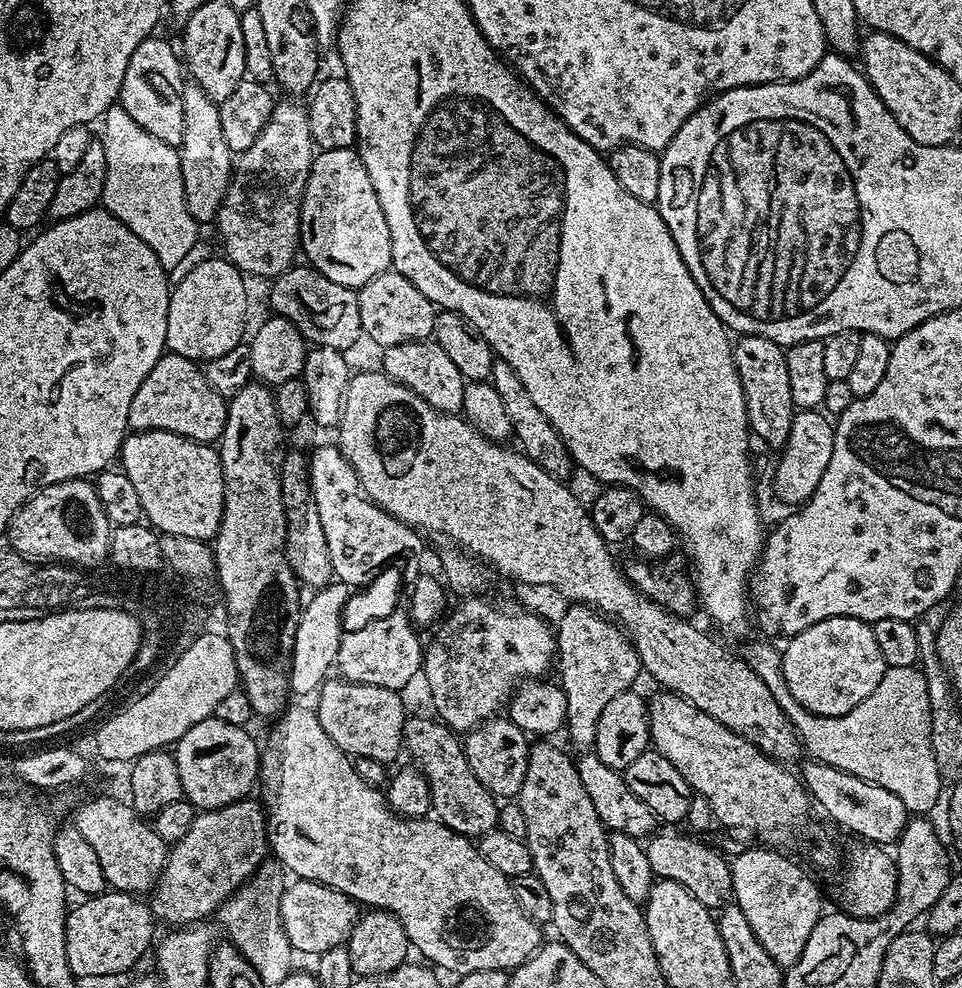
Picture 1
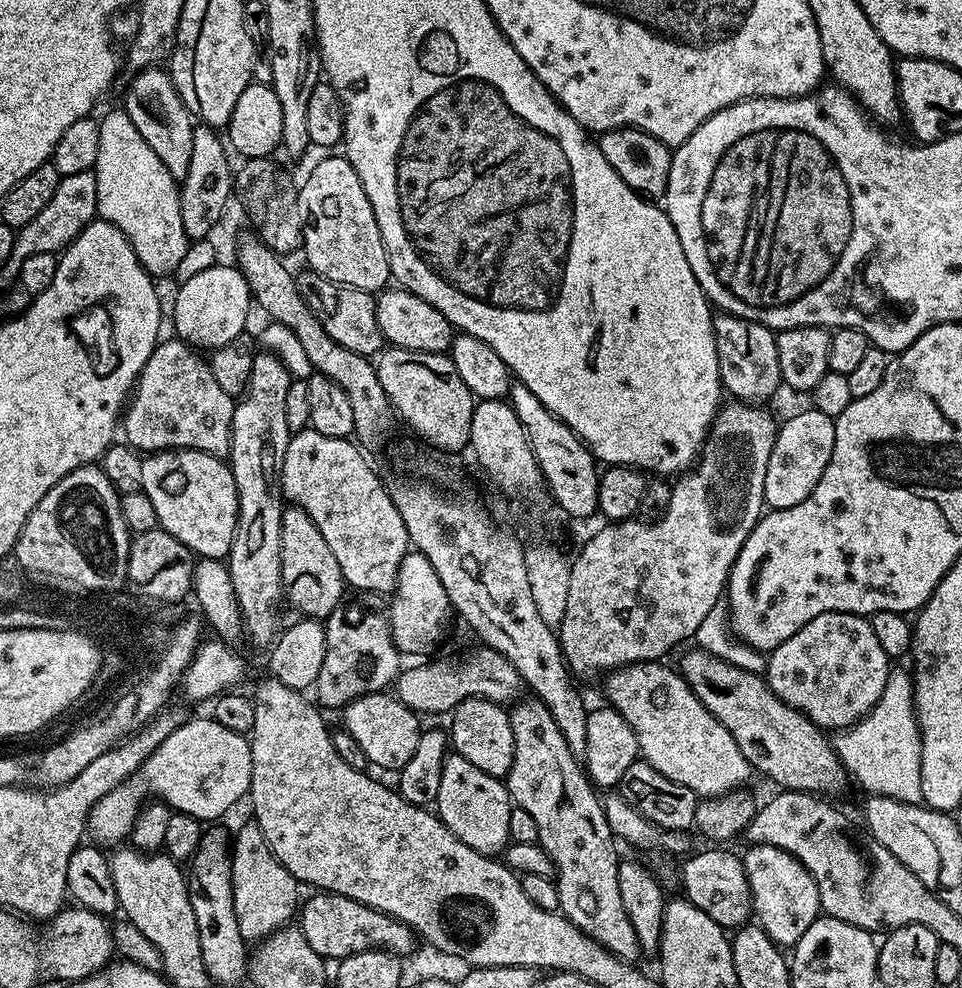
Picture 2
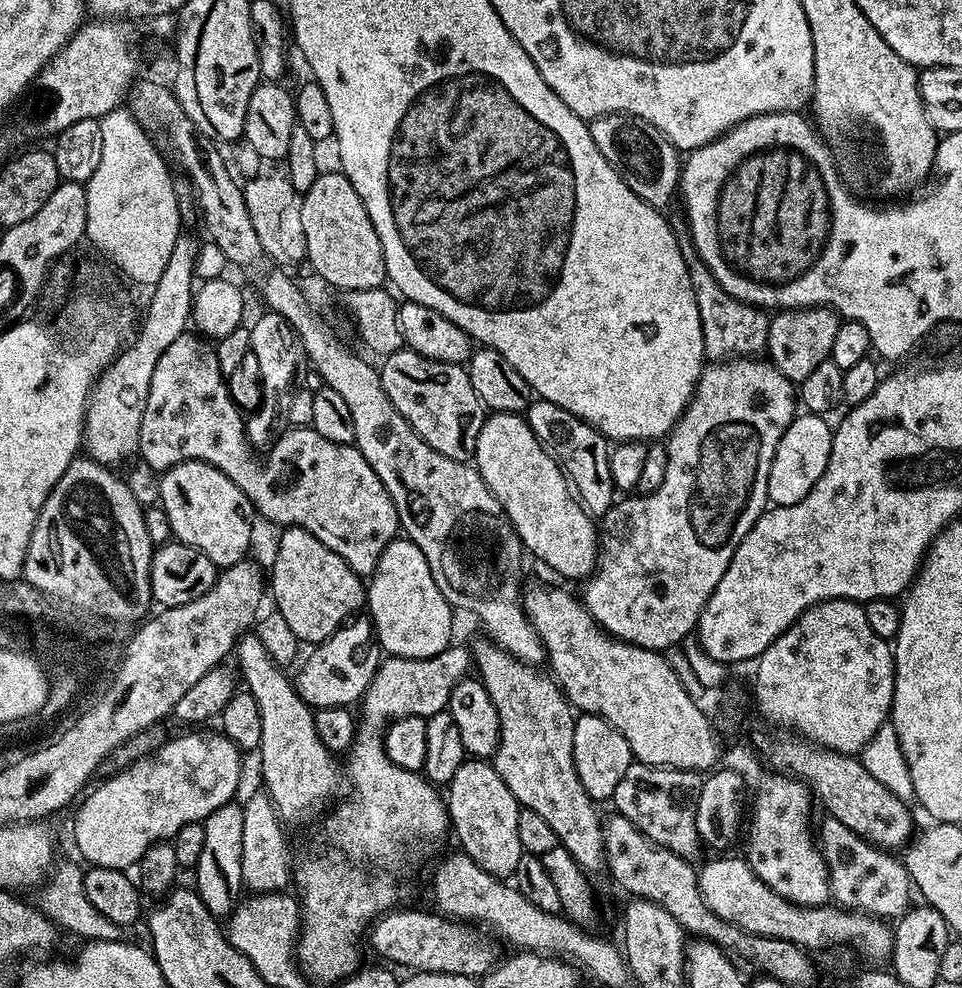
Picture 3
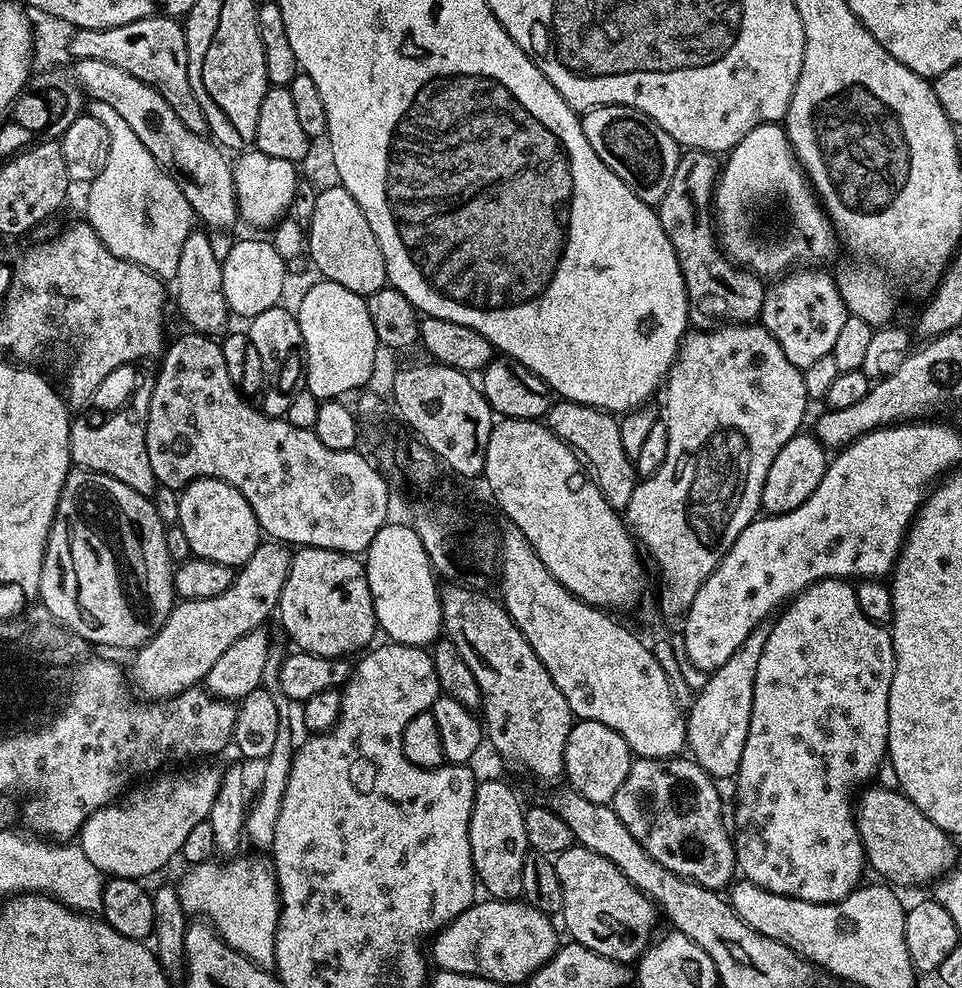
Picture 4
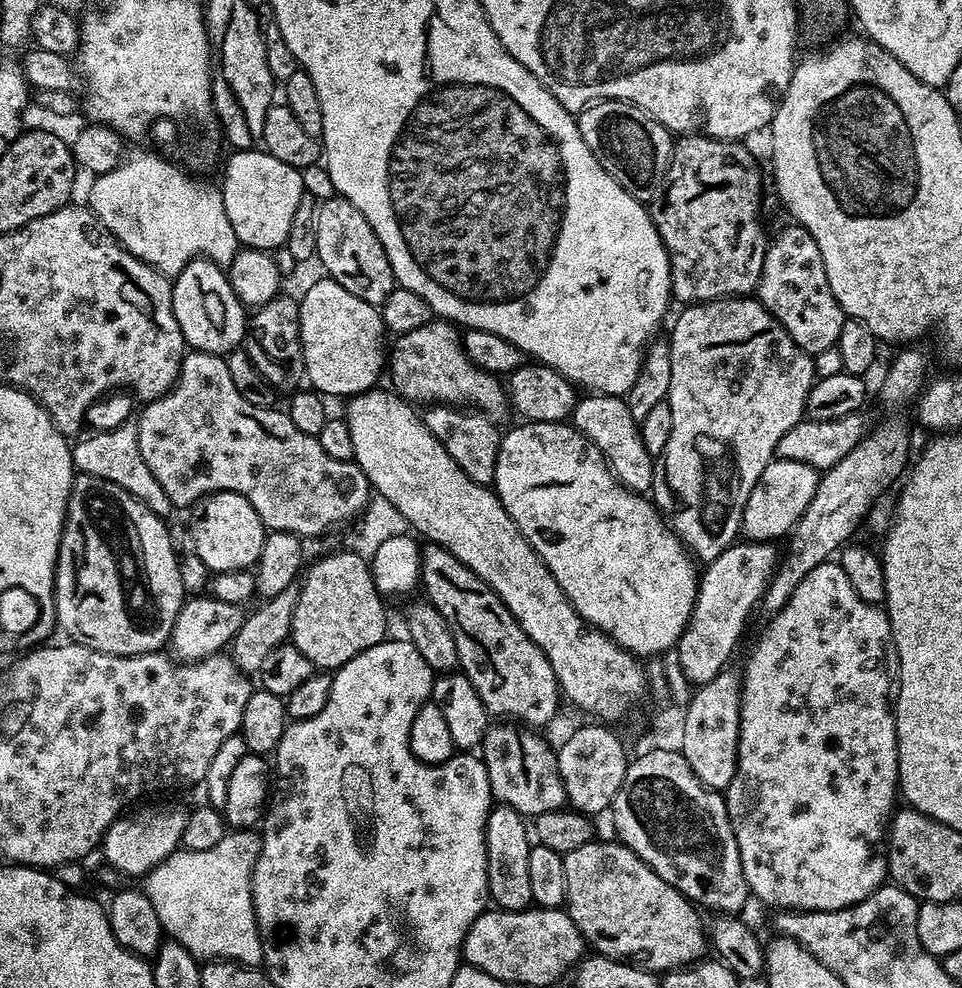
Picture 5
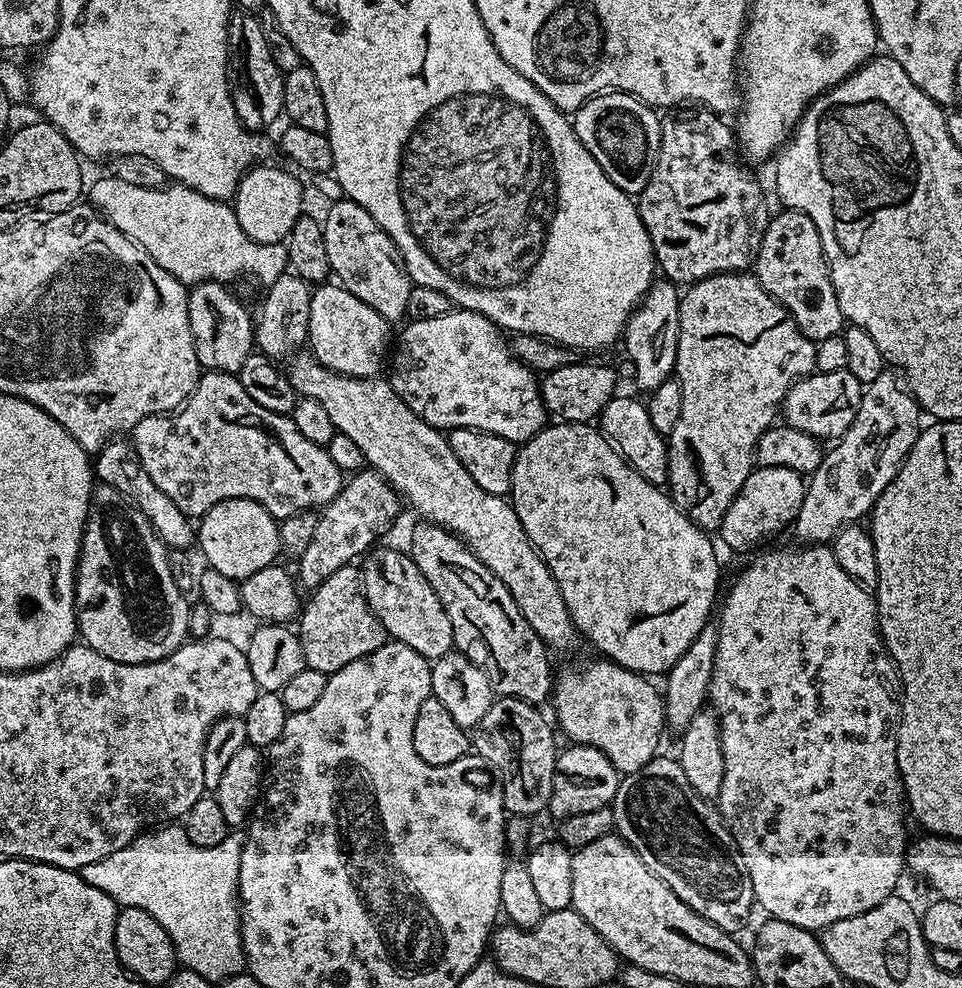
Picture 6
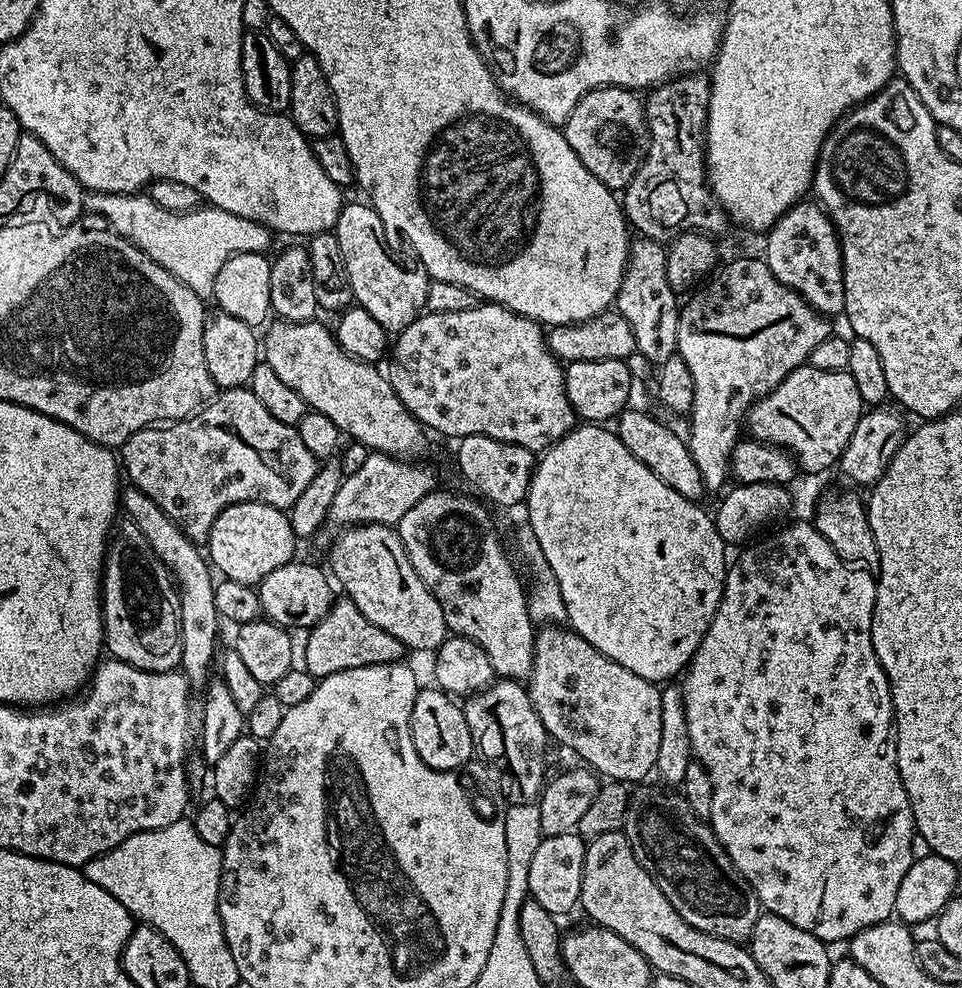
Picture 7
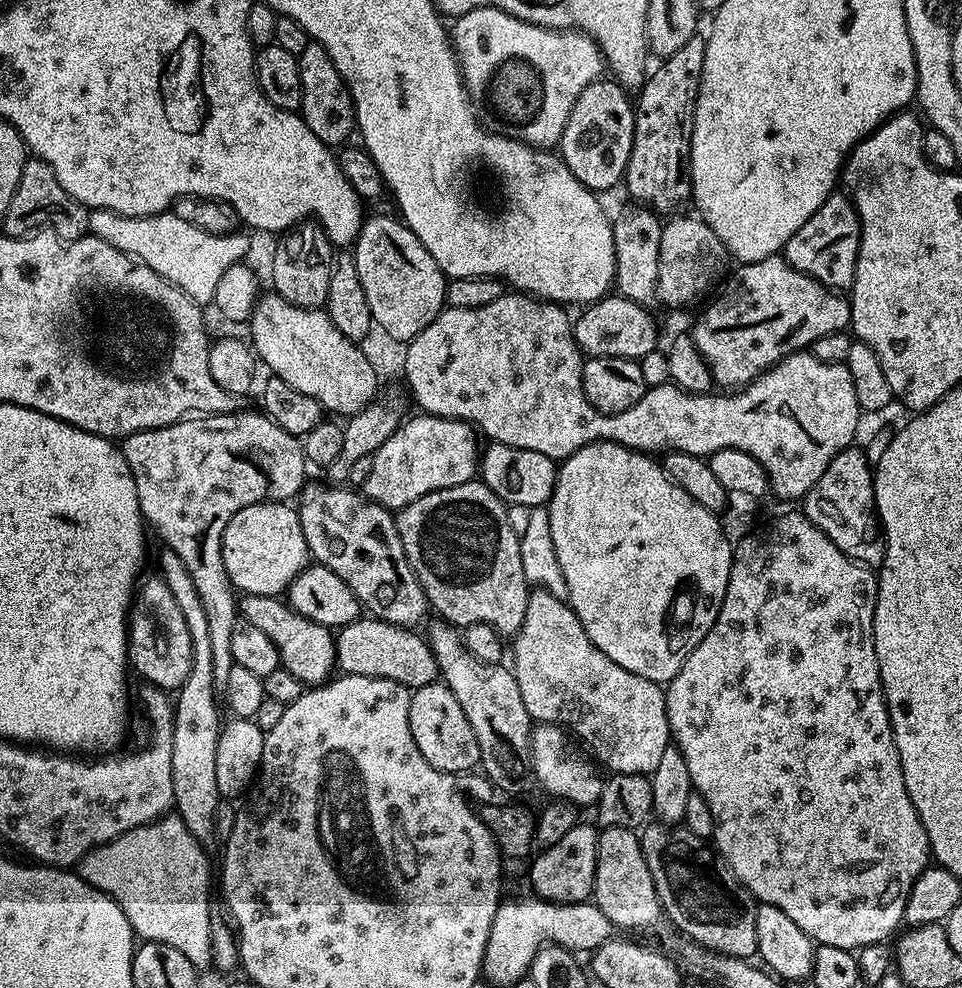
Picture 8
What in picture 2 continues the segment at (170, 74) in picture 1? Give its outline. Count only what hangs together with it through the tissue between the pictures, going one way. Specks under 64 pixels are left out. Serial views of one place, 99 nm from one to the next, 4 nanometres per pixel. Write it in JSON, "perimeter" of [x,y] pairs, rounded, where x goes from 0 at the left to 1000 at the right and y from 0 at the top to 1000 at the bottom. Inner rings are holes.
{"perimeter":[[[159,67],[142,72],[129,93],[127,112],[139,123],[139,132],[152,140],[152,148],[168,160],[168,168],[185,184],[189,184],[198,170],[198,156],[202,152],[202,132],[205,127],[195,108],[189,103],[178,76],[169,68]]]}

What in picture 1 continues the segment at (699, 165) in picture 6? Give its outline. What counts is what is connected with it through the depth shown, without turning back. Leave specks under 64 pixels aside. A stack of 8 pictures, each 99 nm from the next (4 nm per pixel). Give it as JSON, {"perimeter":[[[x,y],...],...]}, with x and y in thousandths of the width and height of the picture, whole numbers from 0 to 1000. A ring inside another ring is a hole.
{"perimeter":[[[770,339],[760,349],[759,366],[765,371],[765,384],[771,387],[777,432],[798,453],[814,454],[821,443],[825,410],[821,399],[821,378],[817,376],[816,353],[800,342]]]}

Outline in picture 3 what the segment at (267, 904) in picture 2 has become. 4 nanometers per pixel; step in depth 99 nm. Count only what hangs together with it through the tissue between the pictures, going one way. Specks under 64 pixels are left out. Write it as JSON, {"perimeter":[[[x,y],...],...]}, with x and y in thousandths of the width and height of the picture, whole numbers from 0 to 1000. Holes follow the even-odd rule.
{"perimeter":[[[269,800],[263,804],[259,810],[253,811],[254,819],[252,820],[252,889],[254,890],[253,898],[261,901],[263,904],[285,903],[288,901],[298,900],[298,895],[306,887],[305,871],[299,871],[299,852],[295,848],[293,840],[294,835],[290,824],[283,815],[282,808],[274,800]]]}

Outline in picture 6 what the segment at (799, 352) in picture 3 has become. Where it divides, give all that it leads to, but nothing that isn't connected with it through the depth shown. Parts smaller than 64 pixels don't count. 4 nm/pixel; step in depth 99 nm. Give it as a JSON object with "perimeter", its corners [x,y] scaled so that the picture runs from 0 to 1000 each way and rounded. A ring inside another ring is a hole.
{"perimeter":[[[811,213],[808,219],[806,216],[799,222],[784,277],[792,294],[796,294],[796,298],[800,298],[822,318],[830,334],[834,334],[838,342],[851,346],[876,337],[879,325],[867,298],[867,285],[854,253],[854,241],[850,241],[850,229],[846,229],[838,217]]]}

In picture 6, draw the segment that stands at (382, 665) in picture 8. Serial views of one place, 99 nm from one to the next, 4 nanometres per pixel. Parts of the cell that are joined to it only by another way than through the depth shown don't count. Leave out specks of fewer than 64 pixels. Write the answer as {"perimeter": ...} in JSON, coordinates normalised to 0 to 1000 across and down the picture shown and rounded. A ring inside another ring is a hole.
{"perimeter":[[[373,574],[347,577],[321,603],[310,623],[310,643],[319,675],[342,682],[350,680],[380,662],[389,662],[404,647],[403,639],[380,609]]]}

